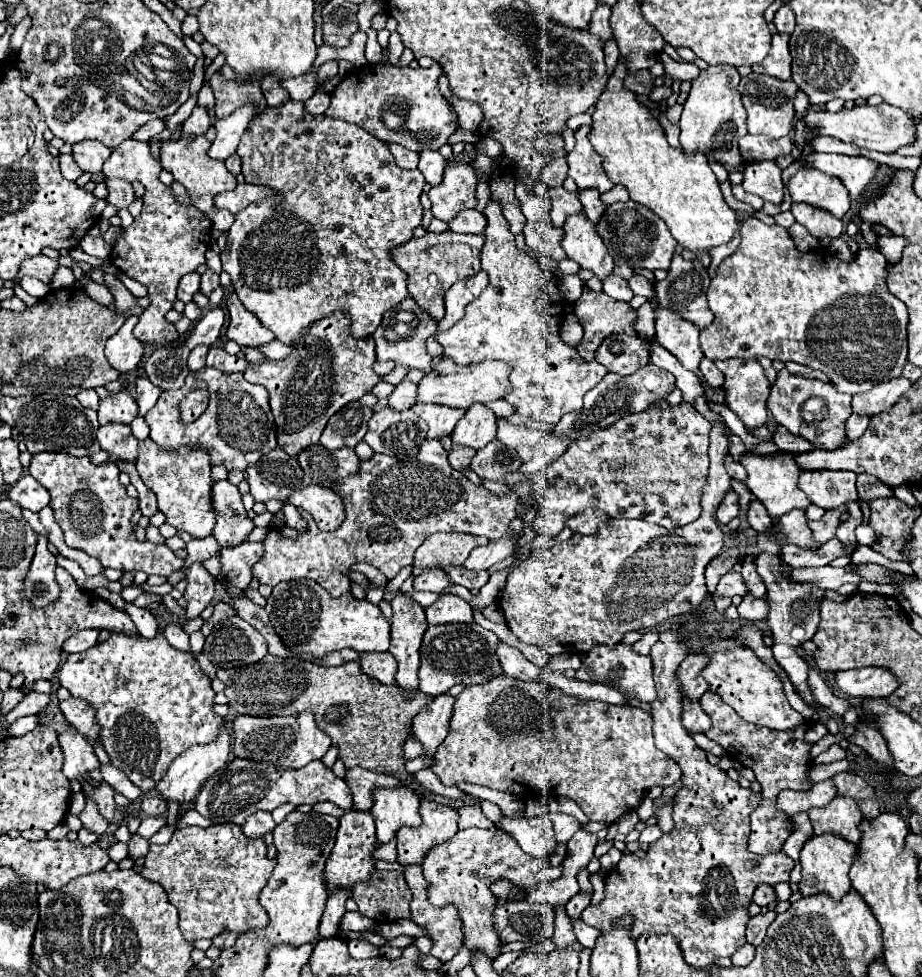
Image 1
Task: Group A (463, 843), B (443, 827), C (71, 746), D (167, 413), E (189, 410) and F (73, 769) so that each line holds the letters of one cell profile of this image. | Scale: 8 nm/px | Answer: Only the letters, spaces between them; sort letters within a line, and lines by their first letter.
A
B
C F
D
E

